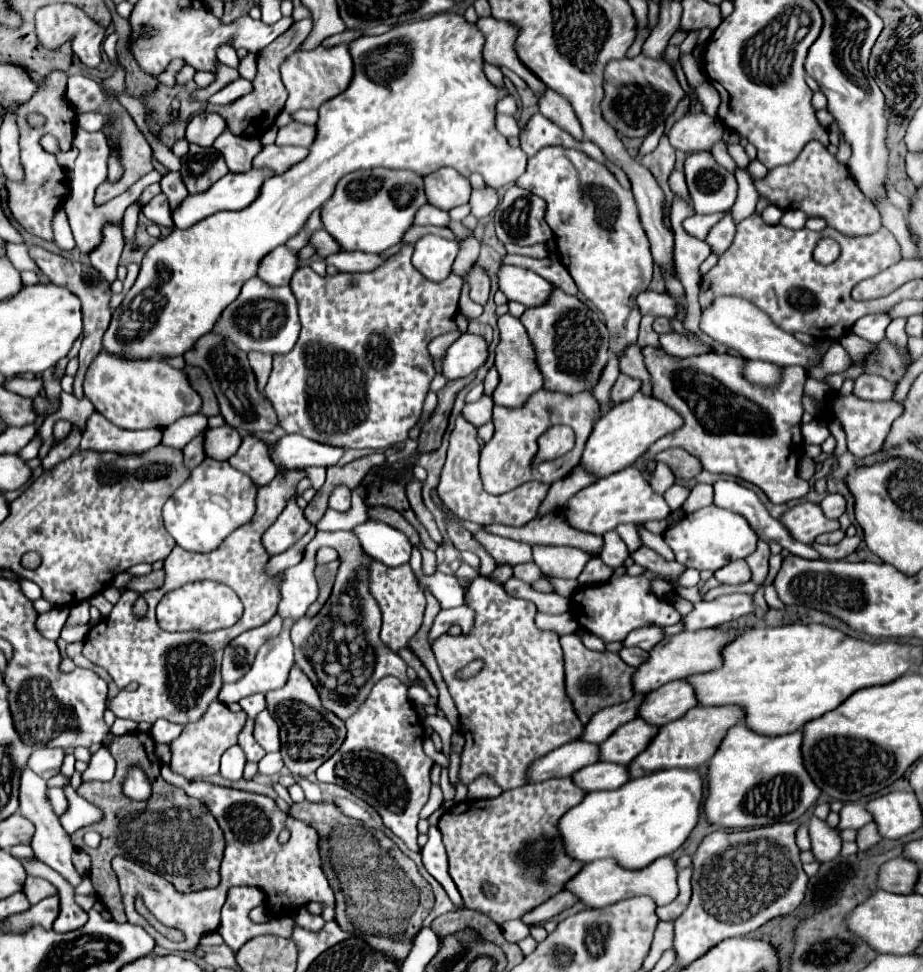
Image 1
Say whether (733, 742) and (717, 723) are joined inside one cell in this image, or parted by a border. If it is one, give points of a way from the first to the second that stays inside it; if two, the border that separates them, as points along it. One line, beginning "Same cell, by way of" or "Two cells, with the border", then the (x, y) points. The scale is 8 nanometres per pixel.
Two cells, with the border (706, 766), (717, 751), (719, 744), (723, 741), (727, 730), (735, 724), (740, 724), (742, 721)

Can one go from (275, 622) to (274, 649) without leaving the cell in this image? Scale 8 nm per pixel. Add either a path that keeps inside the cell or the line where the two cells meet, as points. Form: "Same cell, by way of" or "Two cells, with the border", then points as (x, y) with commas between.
Two cells, with the border (222, 685), (235, 683), (247, 674), (253, 665), (259, 648), (266, 644), (267, 640), (275, 639), (280, 634), (282, 621)

